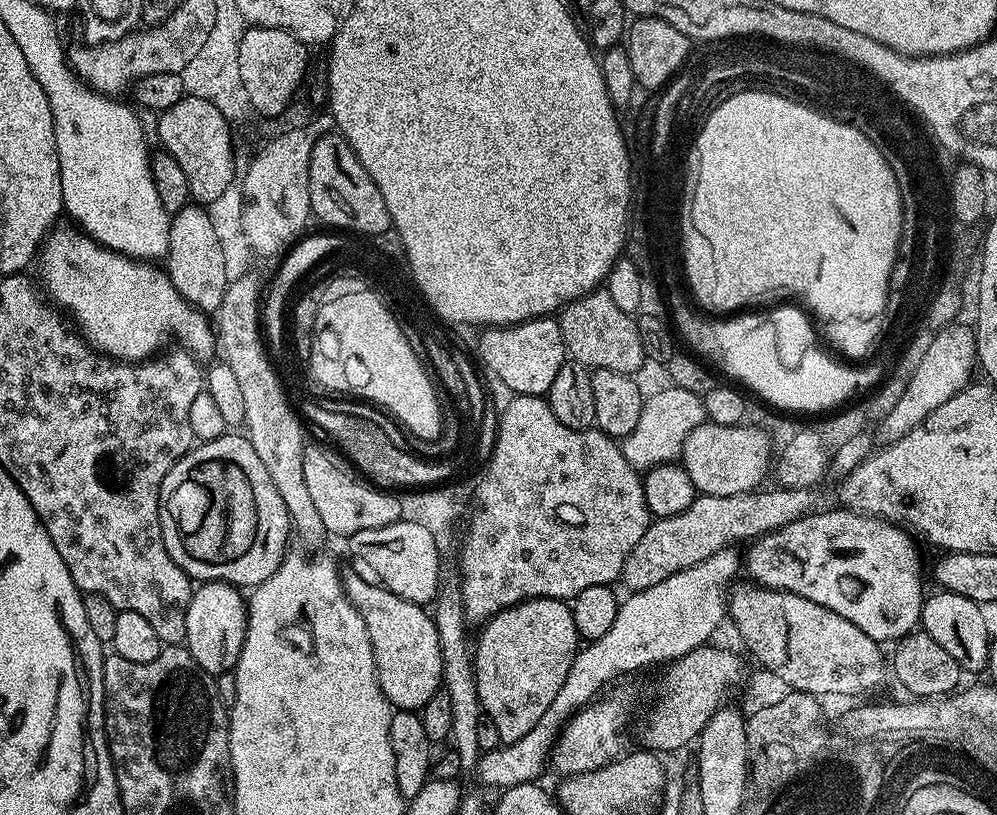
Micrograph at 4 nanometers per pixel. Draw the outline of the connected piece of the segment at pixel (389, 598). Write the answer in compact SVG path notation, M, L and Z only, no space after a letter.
M345 571L342 579L344 592L358 614L362 614L366 634L370 634L382 694L386 694L393 709L401 712L416 712L424 708L426 702L441 691L444 678L436 621L421 605L406 602L406 598L398 598L398 594L390 594L390 590L366 582L354 571Z

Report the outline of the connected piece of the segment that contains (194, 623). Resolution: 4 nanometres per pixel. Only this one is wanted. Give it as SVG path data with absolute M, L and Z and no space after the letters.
M209 580L195 589L186 610L186 647L204 672L231 673L236 667L242 642L246 636L248 609L241 589L224 584L221 580Z

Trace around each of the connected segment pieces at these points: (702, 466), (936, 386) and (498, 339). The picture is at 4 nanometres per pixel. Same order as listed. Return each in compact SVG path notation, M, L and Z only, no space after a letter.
M705 422L698 425L686 438L684 449L680 452L682 467L690 474L690 482L694 482L697 493L706 496L733 496L743 492L754 492L761 487L764 475L770 472L770 461L774 456L772 444L756 428L744 428L743 423L722 426Z
M961 322L946 325L924 344L925 353L917 366L911 369L904 381L904 387L892 401L892 409L883 413L879 421L880 436L884 442L891 442L902 438L910 430L917 428L942 402L954 398L973 379L972 367L977 367L976 333Z
M551 315L539 316L521 324L510 324L506 328L493 328L491 335L478 342L479 363L485 364L487 371L502 378L515 395L543 397L554 386L558 370L566 363L564 339L559 319Z

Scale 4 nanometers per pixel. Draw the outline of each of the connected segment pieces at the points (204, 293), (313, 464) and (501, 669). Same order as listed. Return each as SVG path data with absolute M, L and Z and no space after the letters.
M189 202L171 217L166 271L174 290L178 290L178 294L182 294L184 301L193 308L199 308L205 314L214 314L218 306L222 306L222 294L228 289L229 280L222 246L219 245L207 207Z
M312 442L305 443L302 463L303 477L306 478L311 501L314 502L315 509L318 510L319 517L322 518L325 533L332 535L333 532L336 536L347 538L362 530L390 526L401 520L400 497L395 491L381 490L371 483L357 478L343 463L341 463L342 465L335 464L326 449L319 448Z
M538 598L523 600L509 608L503 608L496 616L483 621L480 637L474 640L474 663L476 665L476 689L480 699L483 715L494 722L498 729L501 745L518 742L525 734L530 734L534 726L538 726L538 718L550 710L550 702L554 702L558 690L562 690L562 682L566 682L566 674L570 674L570 666L578 651L578 637L571 607L565 601Z

